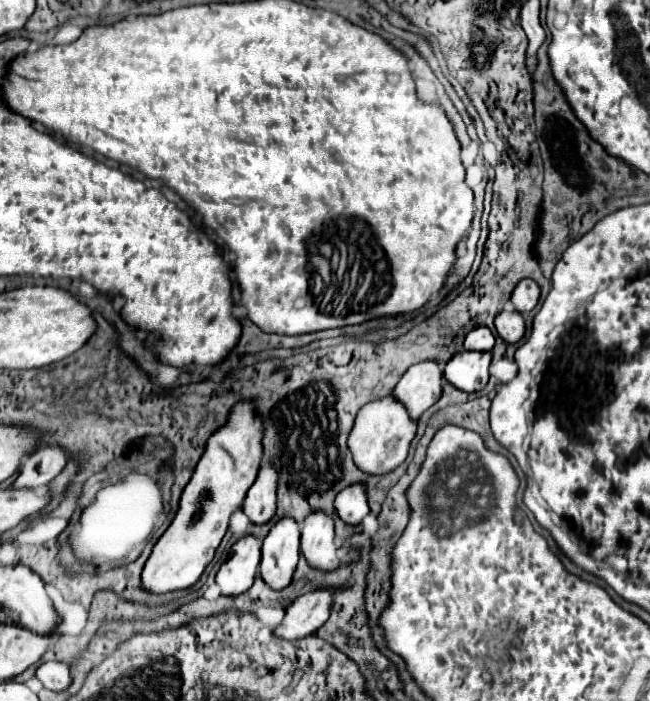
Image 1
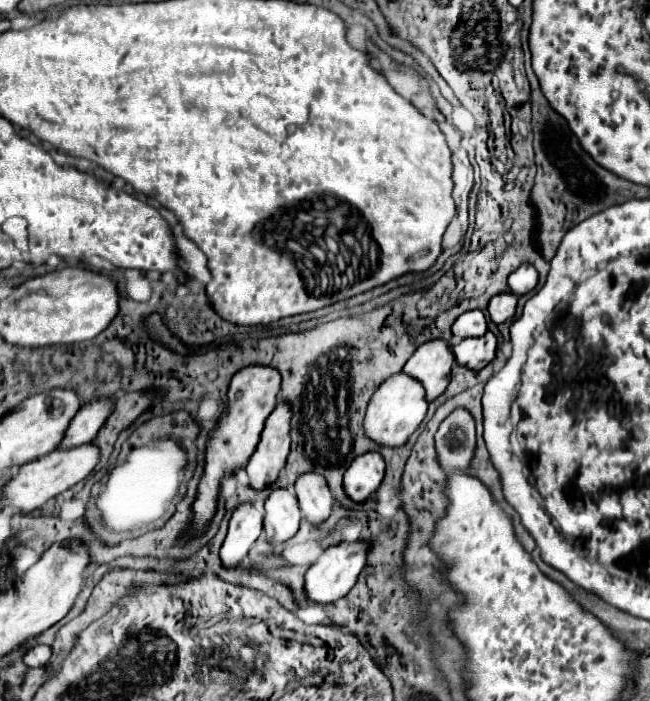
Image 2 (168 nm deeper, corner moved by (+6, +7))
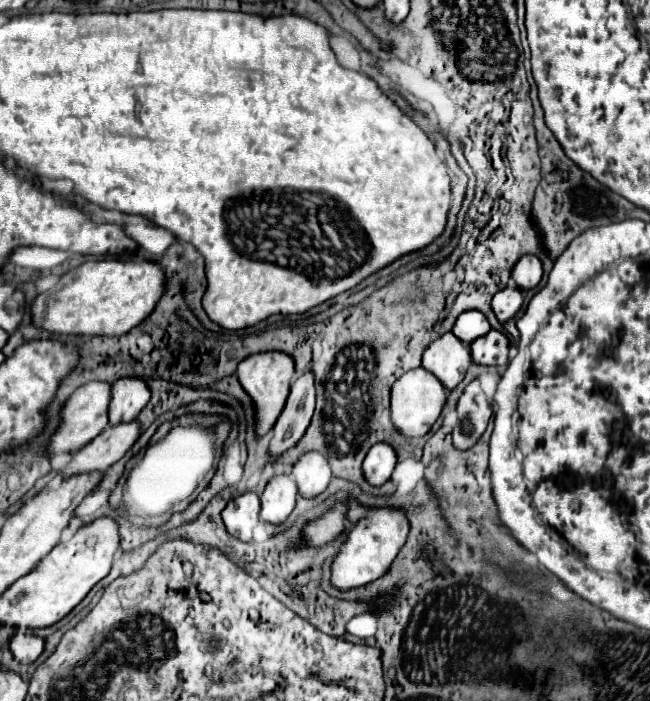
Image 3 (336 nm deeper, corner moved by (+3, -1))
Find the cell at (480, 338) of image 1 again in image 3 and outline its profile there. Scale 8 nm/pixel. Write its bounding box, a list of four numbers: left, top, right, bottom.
[452,310,490,344]

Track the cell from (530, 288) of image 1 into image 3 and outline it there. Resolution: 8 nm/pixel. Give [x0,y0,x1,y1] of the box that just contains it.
[512,256,542,290]

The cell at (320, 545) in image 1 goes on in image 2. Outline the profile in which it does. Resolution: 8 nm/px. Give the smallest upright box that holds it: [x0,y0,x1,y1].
[295,474,333,526]

